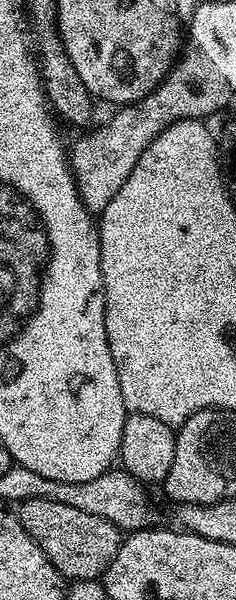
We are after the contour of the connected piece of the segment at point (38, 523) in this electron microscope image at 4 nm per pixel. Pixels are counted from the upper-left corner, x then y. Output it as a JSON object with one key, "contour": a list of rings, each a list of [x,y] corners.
{"contour":[[[34,498],[25,500],[19,505],[18,515],[26,534],[30,534],[34,542],[38,542],[46,558],[50,558],[50,562],[61,576],[69,581],[100,580],[110,566],[114,554],[118,554],[120,549],[122,532],[114,526],[114,522],[106,522],[106,518],[98,518],[98,514],[86,514],[86,510],[77,510],[75,506],[65,506],[62,502],[50,502],[46,498]]]}

